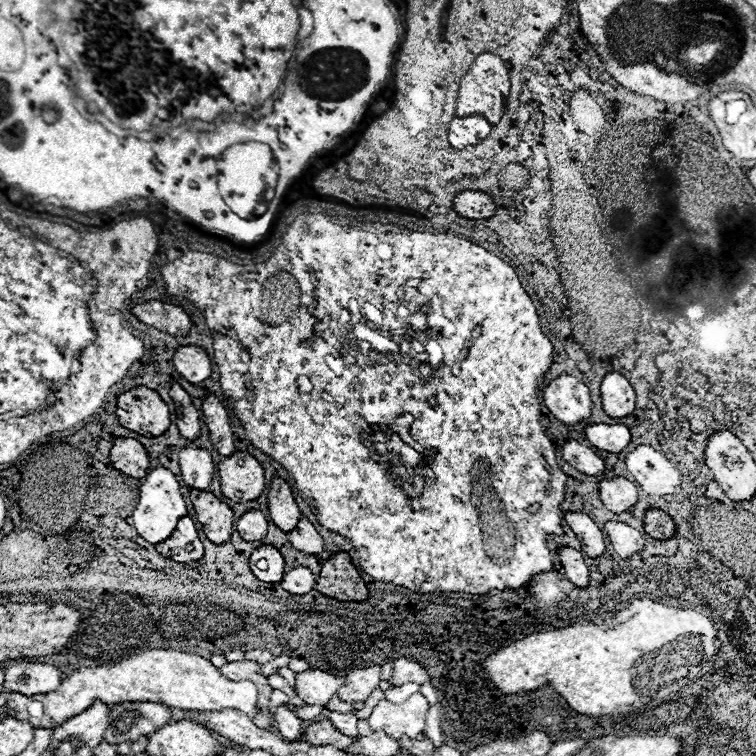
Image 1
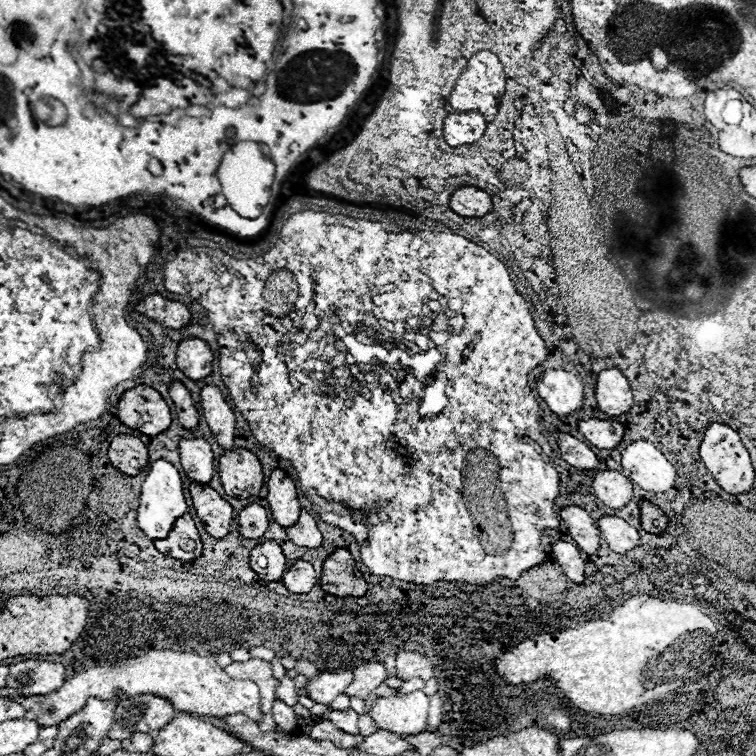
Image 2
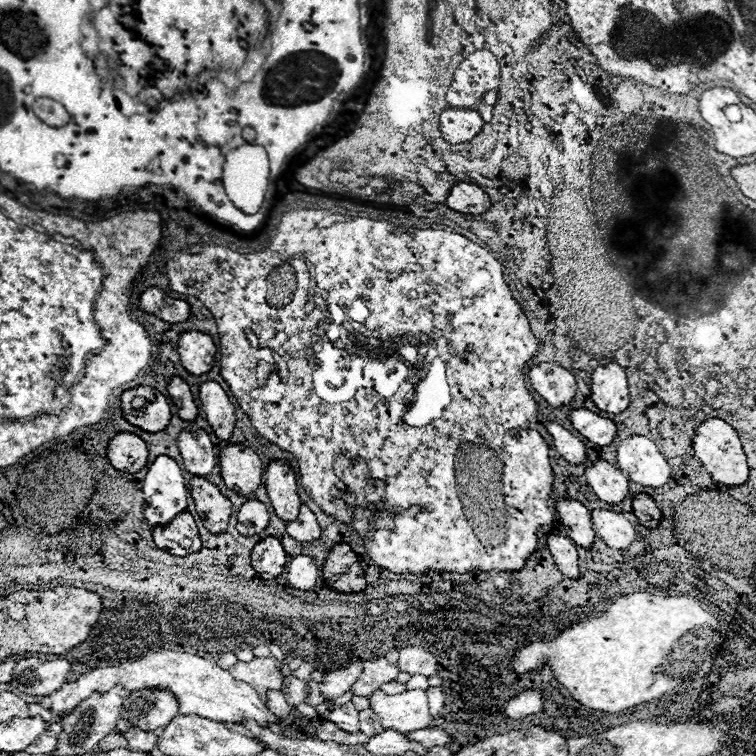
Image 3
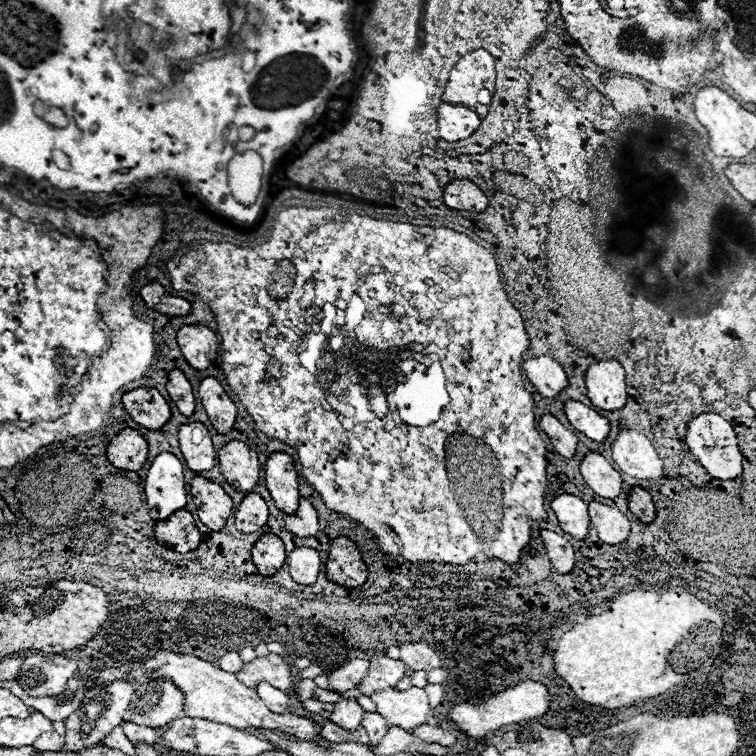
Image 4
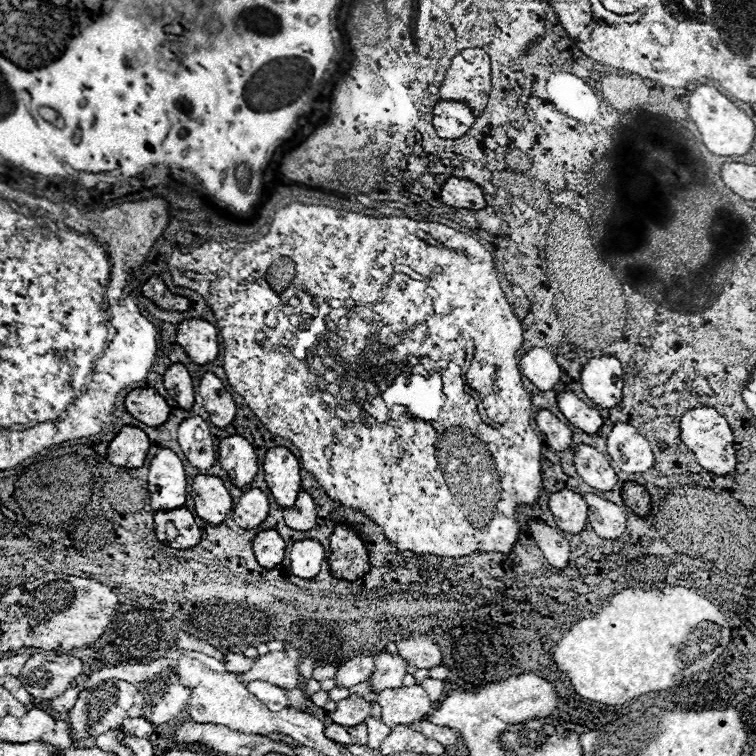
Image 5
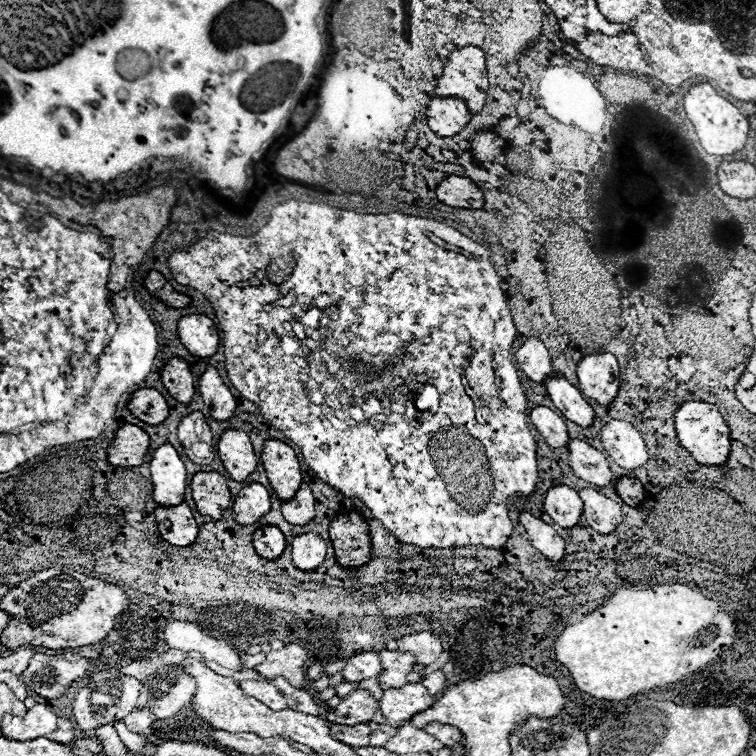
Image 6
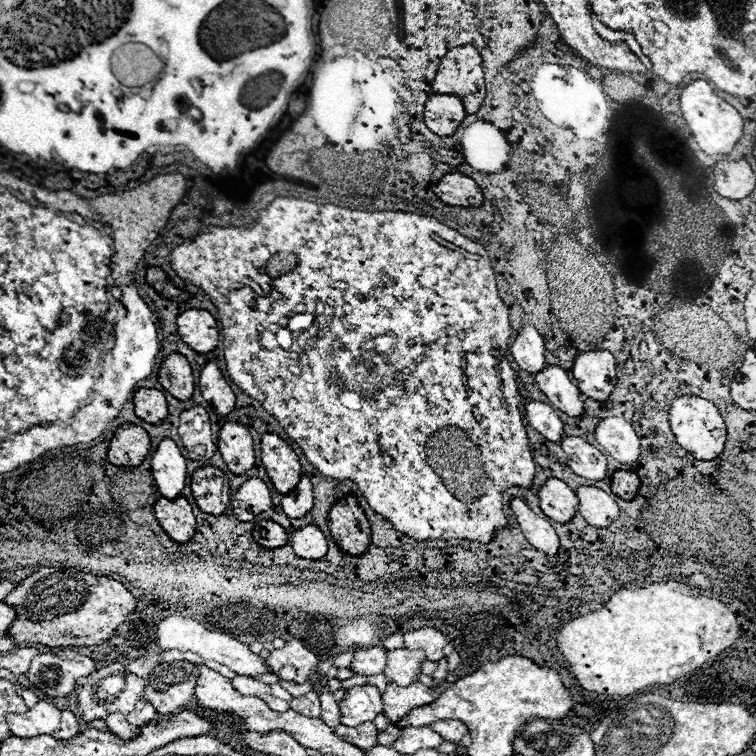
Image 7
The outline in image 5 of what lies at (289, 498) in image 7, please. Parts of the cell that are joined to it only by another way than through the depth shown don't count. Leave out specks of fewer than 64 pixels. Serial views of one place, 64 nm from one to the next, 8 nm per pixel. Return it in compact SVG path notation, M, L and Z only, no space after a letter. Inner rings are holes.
M300 492L296 498L294 508L284 508L284 522L288 528L292 530L300 530L300 532L308 532L316 526L316 510L314 510L314 502L312 496L308 492Z

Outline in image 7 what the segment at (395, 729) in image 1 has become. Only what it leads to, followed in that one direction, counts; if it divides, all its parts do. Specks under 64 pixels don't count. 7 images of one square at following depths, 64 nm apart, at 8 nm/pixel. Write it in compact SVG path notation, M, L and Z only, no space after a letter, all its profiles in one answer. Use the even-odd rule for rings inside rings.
M414 682L410 686L388 686L388 692L382 694L384 716L398 724L412 708L432 704L436 700L436 692L424 686L422 682Z

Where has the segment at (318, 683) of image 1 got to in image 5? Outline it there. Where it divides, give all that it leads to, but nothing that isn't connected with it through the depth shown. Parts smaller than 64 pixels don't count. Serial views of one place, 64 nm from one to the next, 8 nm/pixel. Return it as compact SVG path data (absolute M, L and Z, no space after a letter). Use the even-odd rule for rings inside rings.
M356 656L340 666L338 674L332 678L336 686L350 688L354 684L366 682L374 672L374 656Z

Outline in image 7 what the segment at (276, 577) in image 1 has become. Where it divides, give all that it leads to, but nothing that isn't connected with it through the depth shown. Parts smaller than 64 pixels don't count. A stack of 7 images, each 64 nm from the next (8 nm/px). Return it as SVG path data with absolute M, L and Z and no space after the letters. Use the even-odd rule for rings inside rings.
M270 520L258 522L254 532L252 532L252 536L266 550L276 550L276 548L280 548L280 546L284 546L288 542L286 530L280 524L270 522Z

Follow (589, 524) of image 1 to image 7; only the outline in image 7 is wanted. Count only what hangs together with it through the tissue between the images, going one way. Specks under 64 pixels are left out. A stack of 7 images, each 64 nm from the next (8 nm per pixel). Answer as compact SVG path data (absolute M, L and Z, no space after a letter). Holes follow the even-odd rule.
M550 478L540 488L540 508L548 518L568 524L578 512L578 496L562 480Z

